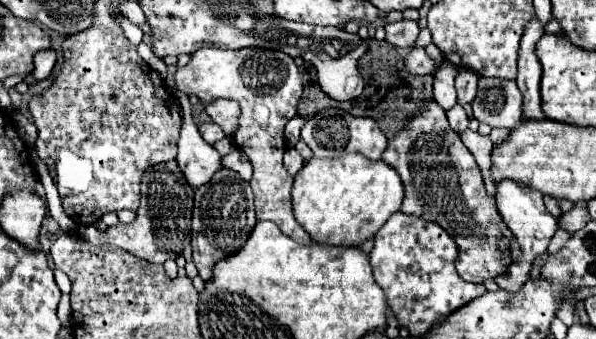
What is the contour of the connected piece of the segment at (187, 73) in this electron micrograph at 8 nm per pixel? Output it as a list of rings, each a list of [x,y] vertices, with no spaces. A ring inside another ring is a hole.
[[[203,47],[191,55],[191,61],[185,67],[179,67],[175,73],[177,89],[187,95],[197,95],[203,105],[217,99],[235,99],[241,105],[241,125],[234,134],[234,142],[243,149],[253,165],[251,189],[255,195],[257,219],[267,219],[279,225],[289,237],[307,243],[309,233],[297,223],[291,209],[291,185],[293,177],[283,167],[285,137],[283,127],[289,117],[297,113],[297,103],[301,99],[303,87],[297,65],[293,57],[283,51],[271,51],[261,47],[245,49],[219,49]]]

